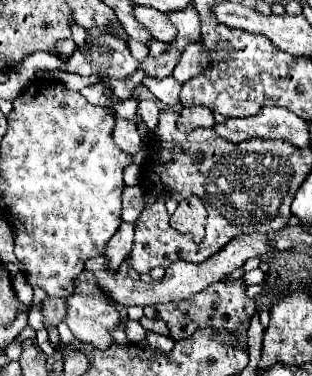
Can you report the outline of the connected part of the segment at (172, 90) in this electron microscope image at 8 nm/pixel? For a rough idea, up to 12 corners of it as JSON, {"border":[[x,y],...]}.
{"border":[[172,76],[154,80],[142,84],[164,106],[180,104],[180,84]]}

